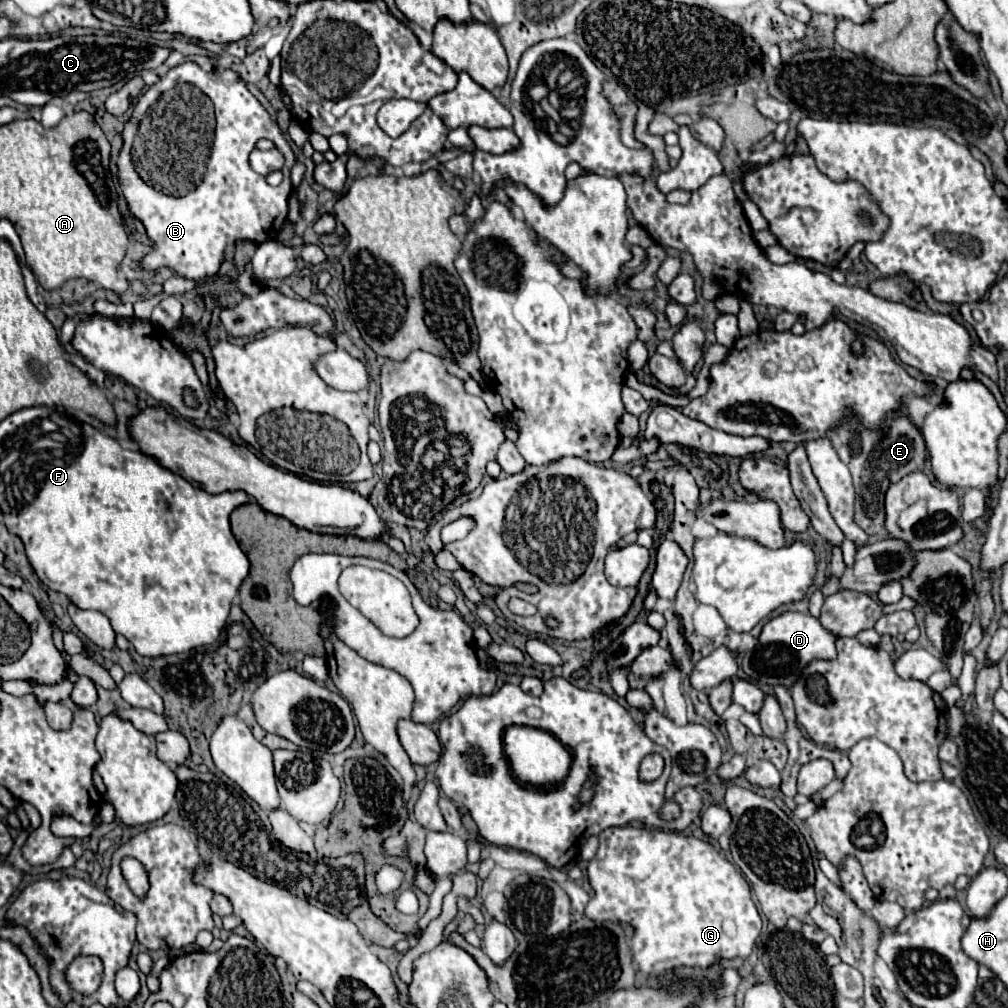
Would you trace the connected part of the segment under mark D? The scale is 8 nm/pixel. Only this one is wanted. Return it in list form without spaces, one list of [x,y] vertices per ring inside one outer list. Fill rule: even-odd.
[[[784,612],[776,618],[772,618],[770,622],[764,624],[760,638],[758,638],[758,646],[754,648],[752,656],[750,656],[750,664],[748,660],[742,662],[742,670],[746,674],[746,678],[754,684],[768,684],[768,686],[784,686],[784,688],[792,688],[794,682],[800,678],[800,672],[814,660],[834,660],[836,656],[836,646],[834,646],[834,636],[830,636],[830,632],[826,632],[826,628],[822,628],[820,620],[812,618],[810,614],[800,614],[800,612]]]

